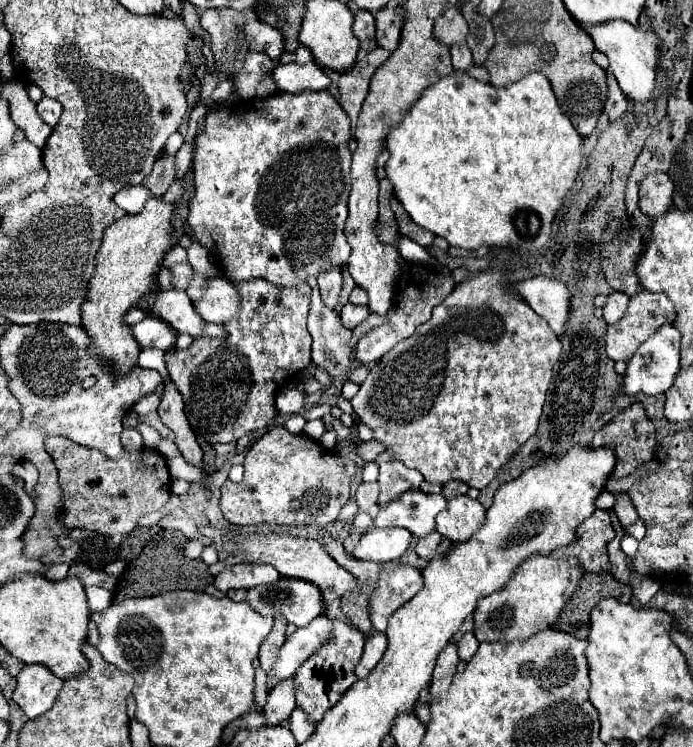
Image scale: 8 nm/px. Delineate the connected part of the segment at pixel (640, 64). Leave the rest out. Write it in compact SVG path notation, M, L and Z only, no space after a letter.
M643 11L637 25L631 25L627 21L607 21L595 27L585 27L585 31L591 35L597 51L605 53L611 63L611 71L617 77L617 83L625 97L629 97L635 103L647 103L653 97L655 89L655 69L659 61L659 45L661 39L655 35L649 15Z

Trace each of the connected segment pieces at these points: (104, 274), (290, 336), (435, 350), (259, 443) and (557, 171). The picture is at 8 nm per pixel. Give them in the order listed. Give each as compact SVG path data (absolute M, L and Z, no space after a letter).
M151 197L141 213L123 215L119 221L109 225L103 235L101 249L95 259L95 275L89 283L87 299L81 307L83 329L89 333L93 343L93 353L105 357L117 375L125 375L137 367L139 345L125 325L123 317L131 305L145 297L157 285L157 273L161 269L165 253L173 247L173 227L171 217L175 213L173 203Z
M251 279L251 281L243 281L243 283L233 283L237 287L237 291L241 293L241 313L231 319L229 323L225 323L225 337L199 337L191 343L189 349L173 349L173 351L167 351L165 353L165 363L167 363L167 371L173 379L173 383L177 385L179 393L183 395L185 399L185 413L187 413L187 419L189 419L189 425L191 429L197 433L197 435L203 435L203 439L207 443L231 443L231 441L237 441L239 437L247 435L249 431L255 431L255 429L265 429L273 423L275 415L277 415L277 409L273 407L273 399L281 387L281 383L289 377L289 375L296 376L311 363L311 346L312 337L309 337L309 331L307 331L307 311L309 311L309 293L311 293L311 287L307 283L301 283L297 287L277 287L265 279Z
M485 271L485 273L479 273L475 279L459 283L451 291L451 295L433 309L433 315L427 323L419 325L417 331L409 339L395 345L385 357L381 357L381 361L377 361L377 365L371 367L367 379L361 383L359 393L351 399L353 413L361 423L365 423L367 427L375 431L375 439L381 441L387 447L387 451L395 453L397 459L401 459L407 467L417 469L425 477L425 481L445 485L449 479L453 479L453 481L463 481L475 489L485 489L495 479L497 471L519 451L519 447L531 435L535 435L537 423L541 417L541 407L545 401L545 393L547 393L547 387L553 375L553 365L559 361L559 355L561 355L559 337L549 329L547 321L543 321L525 301L521 301L515 293L511 293L509 283L505 281L505 273Z
M283 425L271 427L249 449L241 483L225 481L221 487L221 511L235 525L327 525L337 519L341 507L349 501L351 481L357 463L323 449L319 441L293 435Z
M455 71L423 91L403 123L387 135L391 159L385 165L393 191L409 217L427 231L447 239L451 247L479 249L481 245L517 247L527 253L541 251L563 197L573 187L581 159L583 137L563 115L551 83L541 73L529 73L509 87L493 87Z

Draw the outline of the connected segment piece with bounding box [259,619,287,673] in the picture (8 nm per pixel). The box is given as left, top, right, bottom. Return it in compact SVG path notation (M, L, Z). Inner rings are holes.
M275 619L271 633L267 635L266 640L260 647L259 663L267 673L271 671L273 661L275 661L281 645L285 643L285 627L287 627L287 621L285 619Z

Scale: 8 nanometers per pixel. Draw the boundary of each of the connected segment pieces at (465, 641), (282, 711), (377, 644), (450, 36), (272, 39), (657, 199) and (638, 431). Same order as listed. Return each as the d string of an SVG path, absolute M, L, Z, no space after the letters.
M471 631L465 633L465 635L459 639L459 643L457 643L459 659L461 659L461 661L471 661L471 657L473 657L475 651L477 651L477 647L479 647L479 641L475 639L475 635L473 635Z
M289 677L281 683L277 683L271 691L269 691L269 697L267 697L267 705L263 709L265 713L265 719L267 719L267 725L269 727L275 727L279 725L281 721L289 719L291 711L295 709L295 679Z
M373 633L373 635L369 635L367 641L365 641L363 657L361 657L361 661L359 661L357 669L355 669L355 675L359 679L367 677L369 671L381 661L385 649L387 649L387 637L385 637L385 633Z
M449 7L437 21L435 21L435 39L443 45L451 47L465 41L467 35L467 21L463 19L457 7Z
M257 19L249 21L247 25L249 27L245 27L245 37L249 41L249 51L261 51L261 53L267 53L271 59L279 59L283 53L281 33Z
M649 173L639 185L639 209L651 221L673 205L673 183L667 173Z
M633 403L631 407L627 407L619 415L615 415L609 423L605 423L595 433L595 437L591 441L591 447L601 447L601 445L611 445L615 449L617 465L615 465L615 471L613 471L613 479L623 479L623 477L631 475L637 467L641 467L647 461L651 461L655 457L655 445L657 445L657 441L655 441L655 427L647 419L643 405L641 403Z

